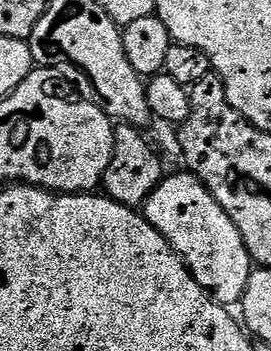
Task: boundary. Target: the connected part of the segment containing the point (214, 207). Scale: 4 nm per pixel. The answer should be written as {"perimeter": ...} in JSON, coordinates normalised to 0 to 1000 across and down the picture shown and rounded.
{"perimeter":[[[705,493],[598,504],[594,521],[528,581],[535,624],[594,664],[601,684],[683,744],[720,798],[812,872],[860,877],[911,832],[911,798],[941,749],[867,650],[867,627],[823,604],[808,570]]]}

